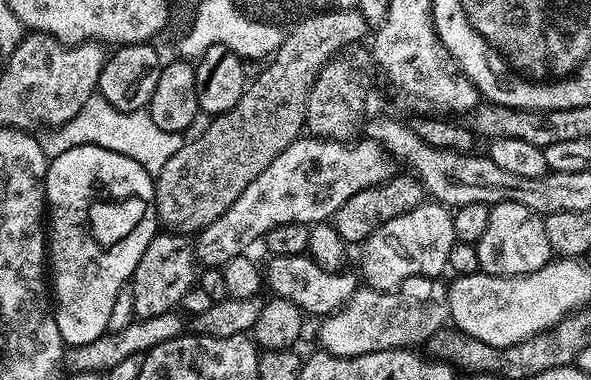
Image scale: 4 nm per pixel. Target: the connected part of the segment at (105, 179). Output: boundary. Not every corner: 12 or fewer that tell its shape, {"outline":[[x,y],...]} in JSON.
{"outline":[[77,146],[46,167],[60,336],[92,344],[160,230],[155,179]]}

